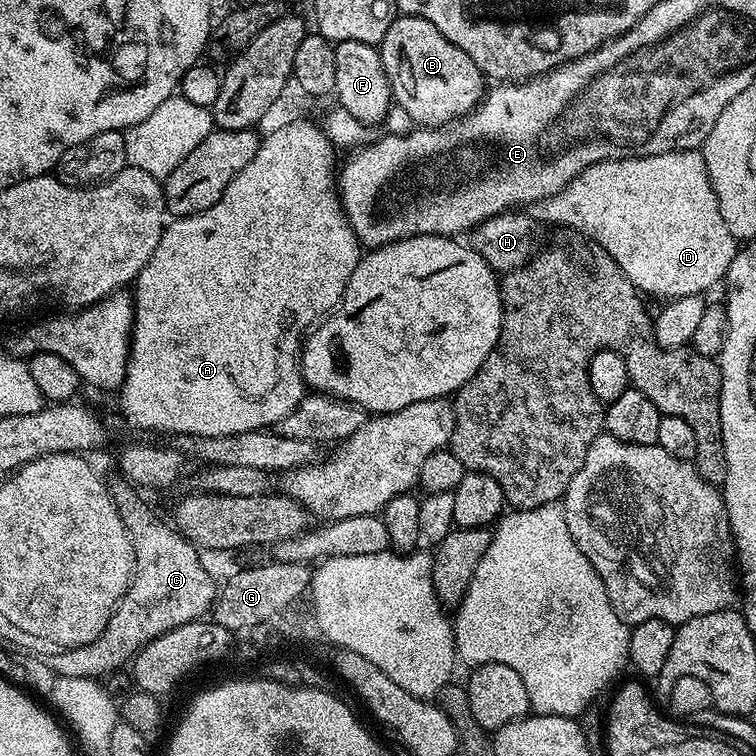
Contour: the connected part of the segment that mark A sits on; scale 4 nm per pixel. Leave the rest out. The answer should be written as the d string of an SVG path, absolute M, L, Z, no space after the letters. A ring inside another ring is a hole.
M296 120L293 124L284 124L281 128L276 128L267 137L261 139L258 146L258 154L254 154L254 158L250 158L250 163L242 170L238 170L238 174L230 182L230 186L226 186L226 190L222 190L222 198L218 198L218 202L214 202L212 208L208 208L204 212L199 212L193 216L182 216L173 219L171 223L165 227L162 238L158 238L158 246L154 246L154 254L150 254L150 262L146 262L146 266L142 266L142 270L138 273L134 281L134 322L132 323L132 345L130 346L130 354L128 355L128 365L126 366L126 378L120 383L118 395L120 395L120 408L124 411L124 416L136 428L141 428L144 432L169 432L173 438L181 436L201 436L202 438L218 438L219 436L233 436L234 434L246 434L247 432L258 432L261 430L271 429L282 418L286 418L286 414L290 414L296 409L305 398L306 385L304 383L304 375L300 373L300 350L302 341L305 339L306 333L321 318L327 317L344 299L344 291L350 282L350 274L354 274L354 270L358 266L362 255L362 245L357 240L356 235L352 232L352 227L348 224L348 219L344 213L344 207L340 205L340 197L338 195L338 156L336 160L337 149L334 147L333 141L330 139L329 133L325 132L323 127L311 124L308 120Z

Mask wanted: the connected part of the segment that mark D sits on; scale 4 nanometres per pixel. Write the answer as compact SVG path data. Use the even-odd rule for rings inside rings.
M678 148L675 152L653 156L628 156L624 160L603 160L590 165L575 176L564 189L538 204L541 221L561 224L581 232L581 237L602 246L614 262L630 278L641 293L675 298L697 296L707 288L723 281L728 275L730 262L738 251L738 242L722 222L718 198L708 177L703 151L695 148Z

